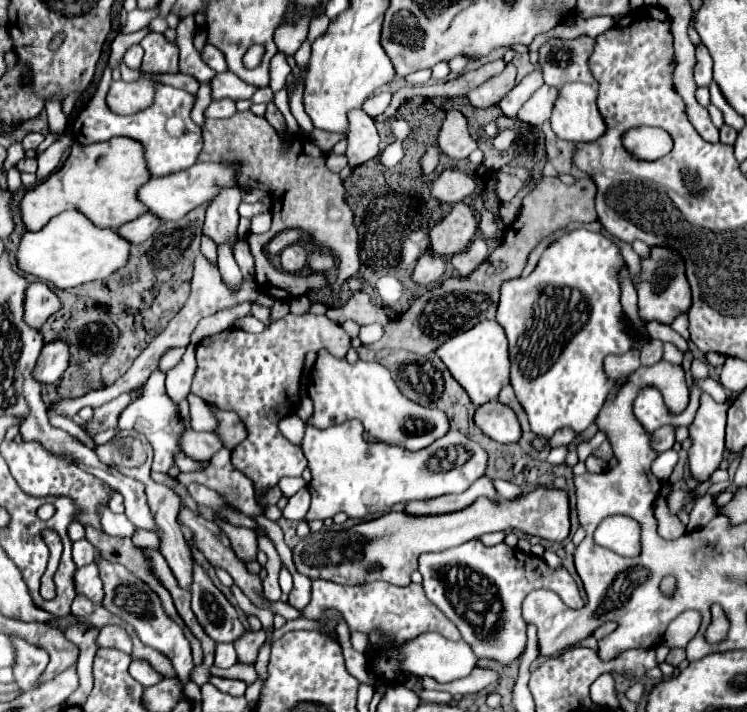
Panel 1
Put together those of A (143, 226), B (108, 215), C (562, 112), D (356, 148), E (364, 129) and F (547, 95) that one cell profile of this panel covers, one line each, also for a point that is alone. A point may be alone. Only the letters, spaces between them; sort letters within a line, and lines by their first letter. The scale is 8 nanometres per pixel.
A
B
C
D E
F

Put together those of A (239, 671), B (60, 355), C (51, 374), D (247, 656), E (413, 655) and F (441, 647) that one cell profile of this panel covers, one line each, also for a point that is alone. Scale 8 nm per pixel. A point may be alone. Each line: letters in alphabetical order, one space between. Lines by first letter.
A
B C
D
E F

